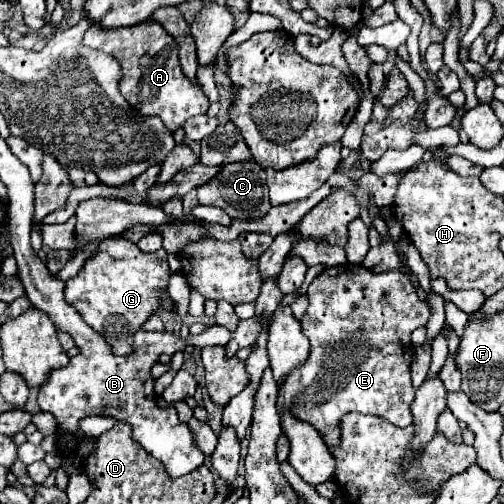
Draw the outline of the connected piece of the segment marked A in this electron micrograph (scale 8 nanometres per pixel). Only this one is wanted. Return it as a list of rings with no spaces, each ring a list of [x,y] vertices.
[[[140,22],[140,26],[124,26],[116,30],[90,26],[84,34],[84,44],[112,54],[122,64],[124,76],[120,80],[120,92],[124,98],[142,114],[160,116],[170,132],[182,126],[190,116],[208,112],[208,96],[198,82],[184,76],[178,60],[178,44],[158,22]]]

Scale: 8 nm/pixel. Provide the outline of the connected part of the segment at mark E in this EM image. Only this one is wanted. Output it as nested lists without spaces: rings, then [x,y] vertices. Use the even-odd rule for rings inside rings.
[[[344,264],[336,268],[326,268],[308,286],[310,306],[302,318],[302,330],[310,340],[310,358],[298,366],[278,392],[278,412],[292,414],[314,426],[324,444],[340,444],[340,418],[348,412],[386,416],[394,426],[412,424],[412,380],[410,364],[414,360],[414,346],[410,334],[428,322],[430,308],[416,296],[416,288],[404,272],[392,270],[376,274],[364,266]]]

